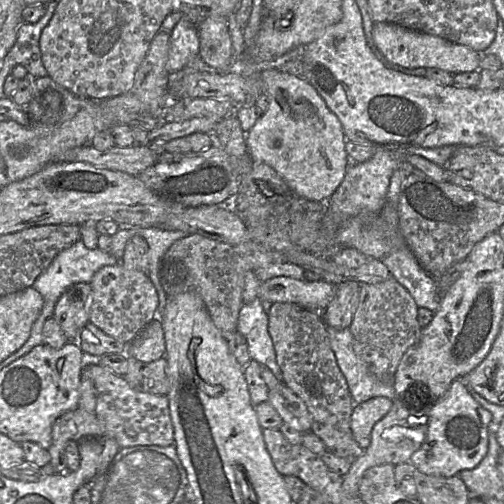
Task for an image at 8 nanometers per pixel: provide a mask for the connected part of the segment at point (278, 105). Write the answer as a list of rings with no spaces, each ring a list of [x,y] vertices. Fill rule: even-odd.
[[[273,67],[261,72],[261,81],[263,91],[269,97],[269,105],[246,133],[247,147],[252,159],[276,170],[293,194],[310,200],[326,201],[342,182],[349,166],[345,149],[346,137],[341,122],[304,77],[291,75]]]

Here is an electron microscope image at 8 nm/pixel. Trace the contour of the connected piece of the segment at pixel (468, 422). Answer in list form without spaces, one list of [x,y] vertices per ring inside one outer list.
[[[457,378],[428,412],[426,437],[420,448],[411,455],[411,464],[424,474],[440,477],[457,476],[462,470],[474,468],[487,453],[488,433],[491,421],[492,414],[473,398],[464,380]]]

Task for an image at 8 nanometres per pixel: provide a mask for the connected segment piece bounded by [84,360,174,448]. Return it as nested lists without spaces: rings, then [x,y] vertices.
[[[89,360],[85,364],[84,373],[93,382],[95,388],[96,405],[94,413],[102,427],[103,437],[115,439],[119,448],[174,444],[167,395],[136,391],[122,376],[115,374],[94,360]]]

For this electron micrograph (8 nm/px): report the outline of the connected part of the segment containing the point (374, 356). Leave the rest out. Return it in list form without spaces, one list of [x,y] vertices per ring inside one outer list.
[[[391,275],[380,283],[362,283],[359,301],[349,329],[355,354],[380,381],[393,383],[403,354],[420,340],[422,327],[418,322],[418,306],[409,292]]]

